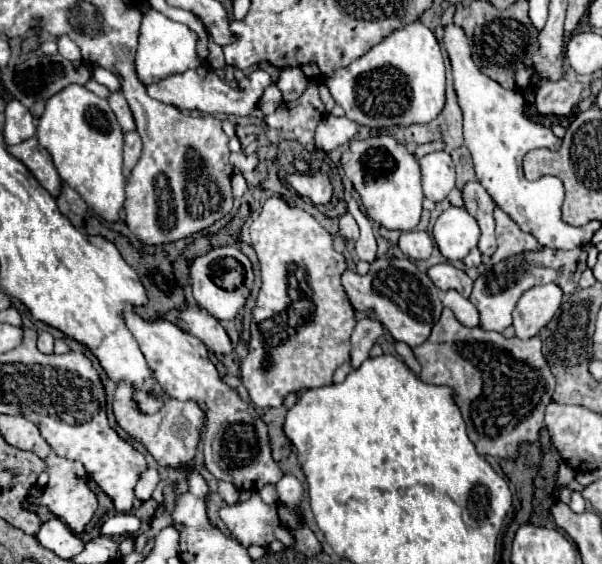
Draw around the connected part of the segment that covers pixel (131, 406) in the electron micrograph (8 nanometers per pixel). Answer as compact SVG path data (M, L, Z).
M120 383L114 395L114 415L118 419L118 425L128 431L132 437L142 441L146 449L152 453L152 457L160 465L168 467L180 467L192 461L194 449L200 439L200 429L204 425L204 411L196 401L178 401L174 397L164 399L164 405L156 413L142 413L138 409L138 403L134 399L134 389L130 383Z

